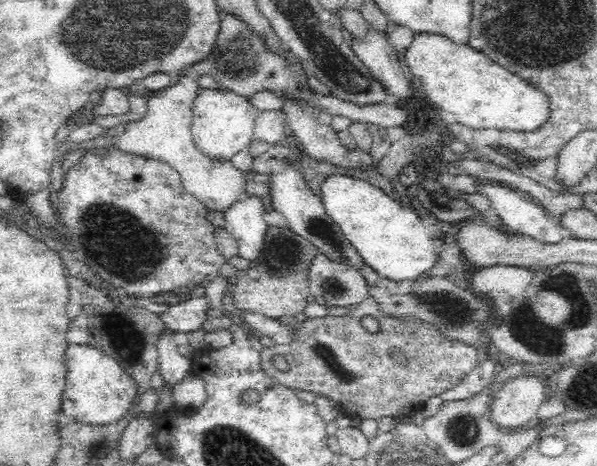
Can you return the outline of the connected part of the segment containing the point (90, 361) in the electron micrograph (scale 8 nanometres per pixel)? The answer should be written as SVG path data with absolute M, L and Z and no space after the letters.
M69 344L65 354L65 388L62 392L60 412L69 420L98 427L118 422L138 398L139 387L134 375L130 375L130 372L112 357L90 346Z

